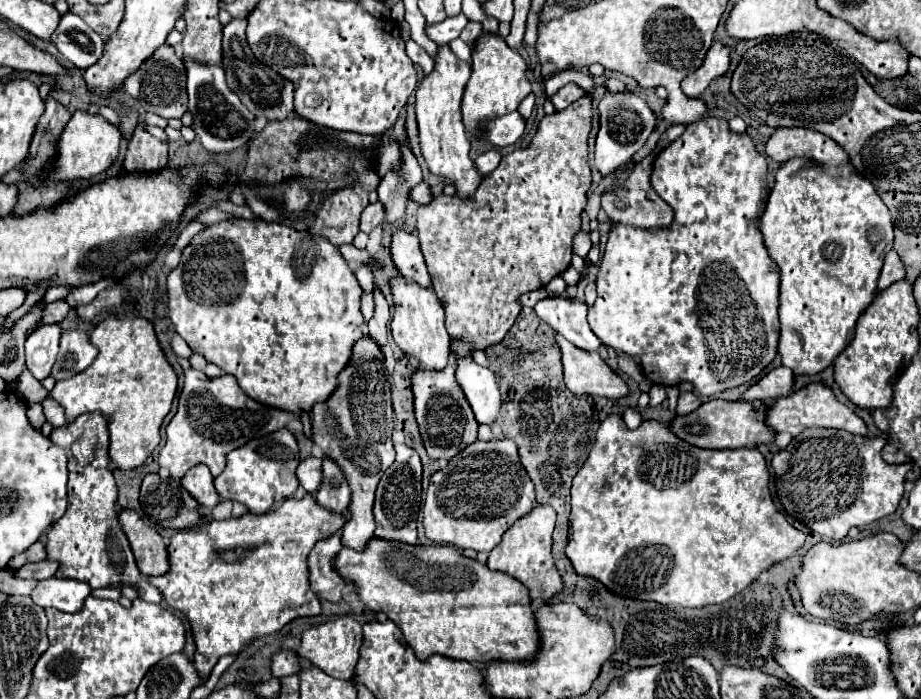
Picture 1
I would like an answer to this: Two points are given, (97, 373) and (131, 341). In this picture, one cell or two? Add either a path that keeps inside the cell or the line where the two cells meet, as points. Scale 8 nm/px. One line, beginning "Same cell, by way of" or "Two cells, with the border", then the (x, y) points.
Same cell, by way of (113, 365)

